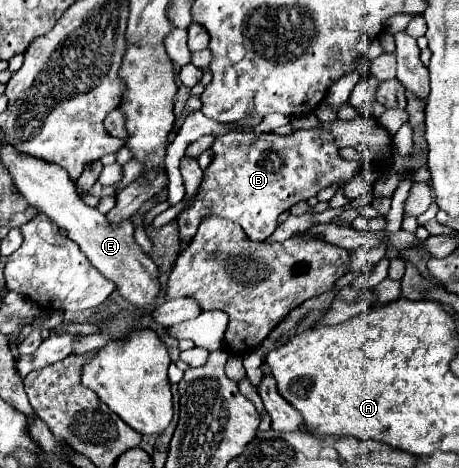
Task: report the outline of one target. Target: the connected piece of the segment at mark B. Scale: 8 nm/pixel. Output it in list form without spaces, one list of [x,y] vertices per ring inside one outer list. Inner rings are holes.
[[[357,116],[353,120],[335,120],[329,124],[321,122],[317,128],[293,130],[291,134],[285,134],[285,136],[279,136],[273,132],[253,134],[253,132],[231,130],[213,142],[211,150],[215,152],[215,158],[203,174],[199,196],[195,198],[193,206],[187,208],[185,212],[181,212],[177,218],[181,242],[189,242],[195,236],[201,220],[211,214],[237,222],[251,240],[267,240],[273,234],[273,230],[277,228],[277,218],[283,210],[289,210],[299,200],[309,200],[309,198],[317,196],[319,190],[323,190],[327,186],[343,188],[357,172],[361,172],[365,168],[365,164],[369,164],[369,168],[385,168],[389,148],[391,148],[391,134],[375,120],[369,120],[363,116]],[[345,146],[355,148],[355,152],[363,154],[365,160],[353,160],[353,162],[343,160],[339,156],[339,148],[345,148]]]

